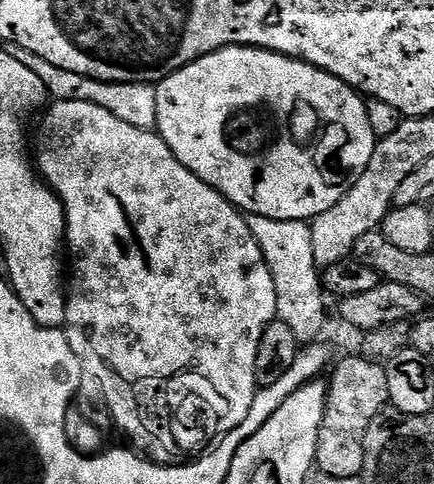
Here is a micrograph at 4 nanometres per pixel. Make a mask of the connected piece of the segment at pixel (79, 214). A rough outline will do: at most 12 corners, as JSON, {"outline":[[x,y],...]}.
{"outline":[[45,111],[70,342],[177,465],[278,317],[246,214],[154,130]]}

